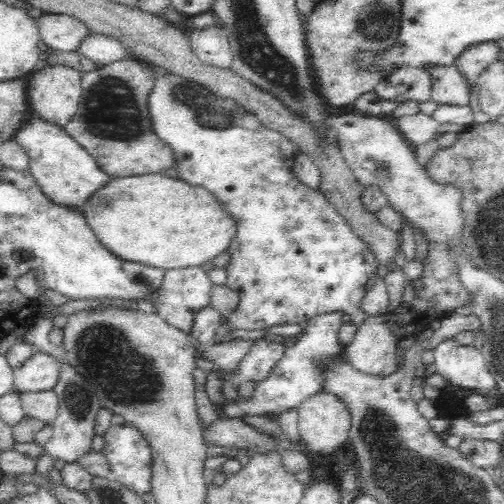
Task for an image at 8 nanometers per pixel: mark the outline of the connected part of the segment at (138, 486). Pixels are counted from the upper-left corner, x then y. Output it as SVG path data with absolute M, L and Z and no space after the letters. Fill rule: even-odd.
M127 423L124 425L111 424L101 436L104 437L104 444L100 448L100 454L108 461L110 476L138 495L150 491L152 458L150 447L144 437Z

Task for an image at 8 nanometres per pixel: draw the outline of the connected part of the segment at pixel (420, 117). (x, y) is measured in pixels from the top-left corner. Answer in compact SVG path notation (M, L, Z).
M419 112L411 116L396 118L396 122L398 124L395 128L413 149L418 144L430 142L438 128L438 124L432 120L431 116Z

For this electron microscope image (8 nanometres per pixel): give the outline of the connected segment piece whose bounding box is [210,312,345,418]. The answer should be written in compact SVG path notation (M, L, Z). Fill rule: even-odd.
M332 312L328 314L319 314L309 318L303 324L303 330L298 334L296 340L286 347L284 354L268 369L263 379L258 380L254 392L250 396L238 395L236 398L222 398L220 402L212 402L212 412L216 416L226 417L244 417L246 415L268 416L268 418L276 418L280 414L287 413L288 410L295 410L304 402L306 398L320 391L324 391L326 386L327 374L332 366L336 366L340 360L343 360L345 344L340 342L339 328L342 313Z

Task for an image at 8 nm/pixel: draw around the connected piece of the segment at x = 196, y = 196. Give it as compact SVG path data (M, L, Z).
M160 172L110 178L86 197L81 211L95 237L109 252L122 260L163 270L200 266L212 260L228 251L235 233L232 220L208 190L182 179L166 177Z

